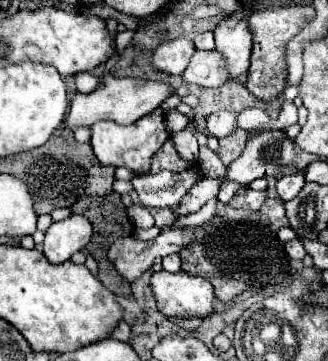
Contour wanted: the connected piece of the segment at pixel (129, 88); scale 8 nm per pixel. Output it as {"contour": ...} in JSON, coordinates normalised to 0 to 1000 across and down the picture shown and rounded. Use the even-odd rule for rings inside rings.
{"contour":[[[338,205],[320,211],[320,233],[277,260],[229,260],[216,277],[204,343],[210,349],[277,349],[302,332],[351,332],[357,343],[405,343],[442,316],[479,305],[534,249],[485,222],[442,222],[442,216],[351,216]]]}

